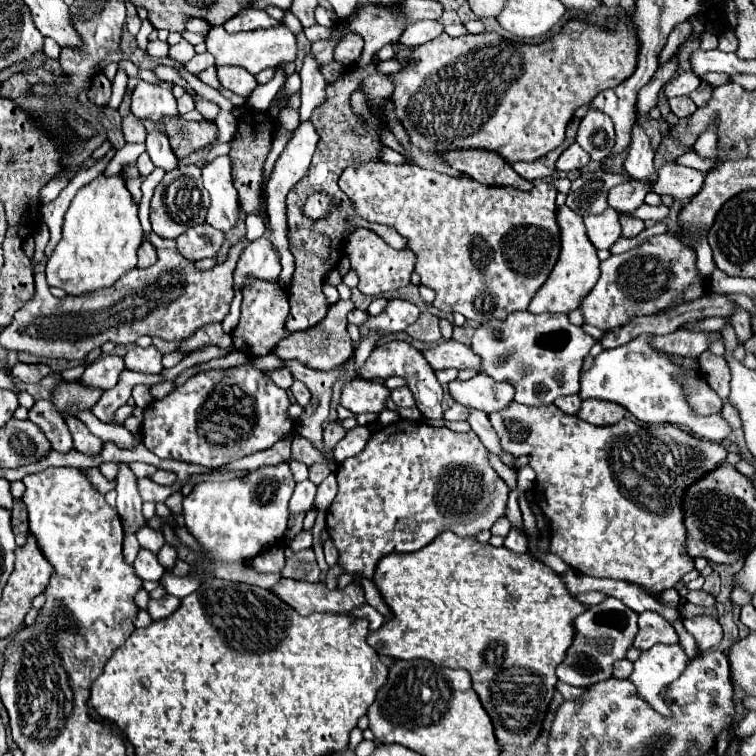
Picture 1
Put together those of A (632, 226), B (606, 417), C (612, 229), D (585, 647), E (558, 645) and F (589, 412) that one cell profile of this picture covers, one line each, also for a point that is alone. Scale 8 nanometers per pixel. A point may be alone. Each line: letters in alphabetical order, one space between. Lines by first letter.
A
B F
C
D
E

